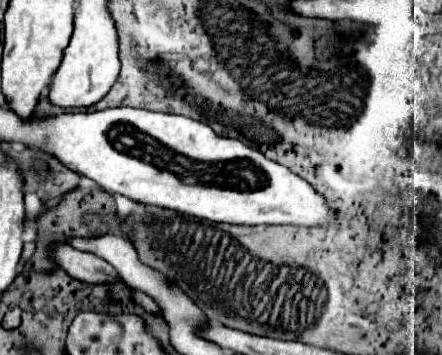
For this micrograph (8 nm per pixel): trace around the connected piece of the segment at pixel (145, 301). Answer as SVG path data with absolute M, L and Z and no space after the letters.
M128 287L128 289L130 289L130 295L132 295L132 301L136 301L138 307L142 307L144 311L148 311L152 315L162 315L162 307L150 295L146 295L144 291L138 291L134 287Z

